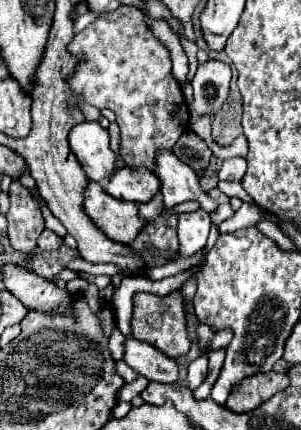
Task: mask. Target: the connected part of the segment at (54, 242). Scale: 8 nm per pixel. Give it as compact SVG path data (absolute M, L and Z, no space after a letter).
M48 228L38 236L38 248L40 250L56 250L60 244L62 244L62 238Z

